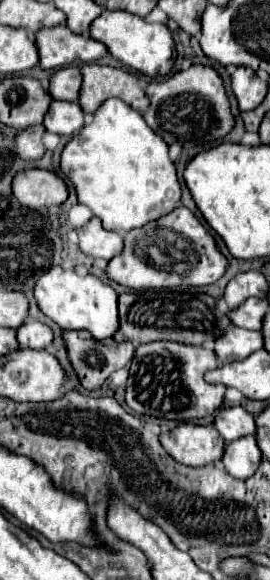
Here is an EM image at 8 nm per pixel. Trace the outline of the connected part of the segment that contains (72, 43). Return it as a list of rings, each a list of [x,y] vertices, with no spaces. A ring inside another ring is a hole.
[[[66,25],[40,29],[36,33],[36,49],[42,69],[58,69],[76,61],[98,61],[106,47],[86,35],[74,35]]]

